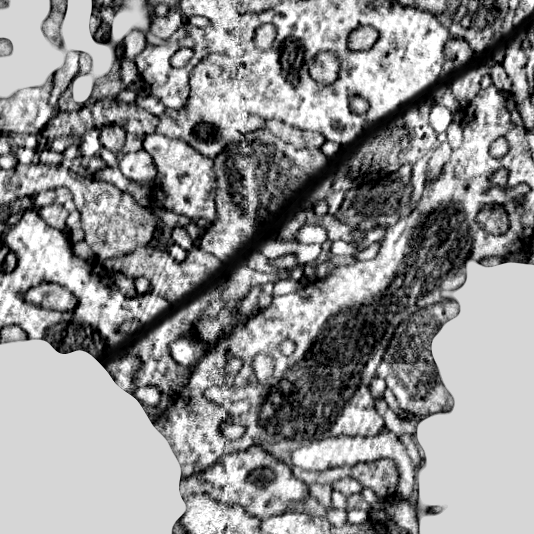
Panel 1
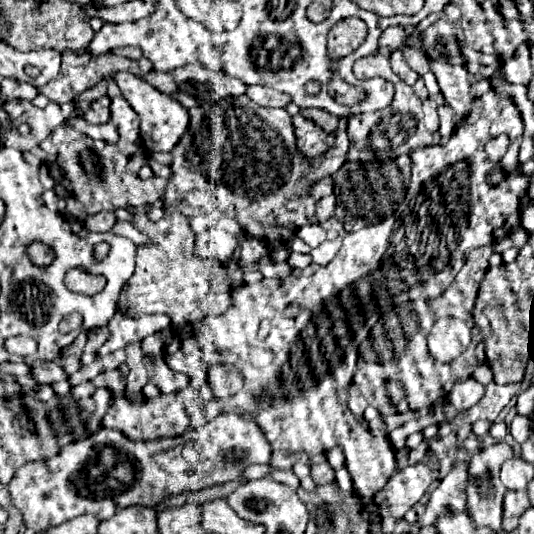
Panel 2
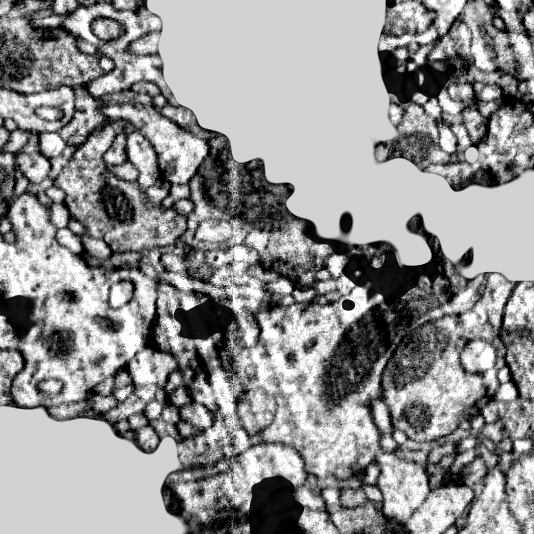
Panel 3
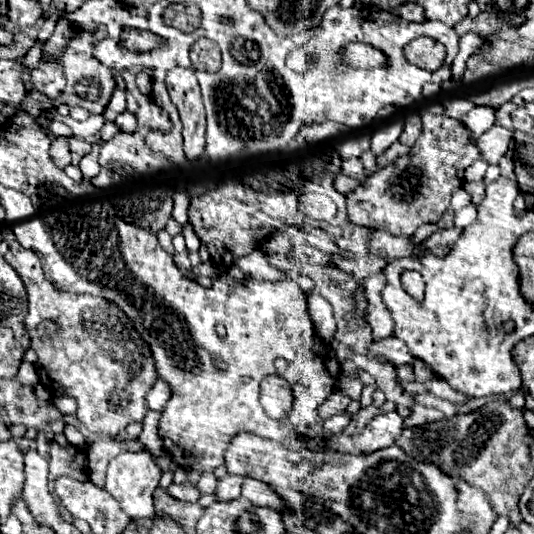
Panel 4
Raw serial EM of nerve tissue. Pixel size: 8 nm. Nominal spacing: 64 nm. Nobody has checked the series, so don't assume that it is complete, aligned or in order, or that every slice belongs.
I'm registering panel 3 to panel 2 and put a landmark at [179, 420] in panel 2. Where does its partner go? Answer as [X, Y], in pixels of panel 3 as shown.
[211, 453]

